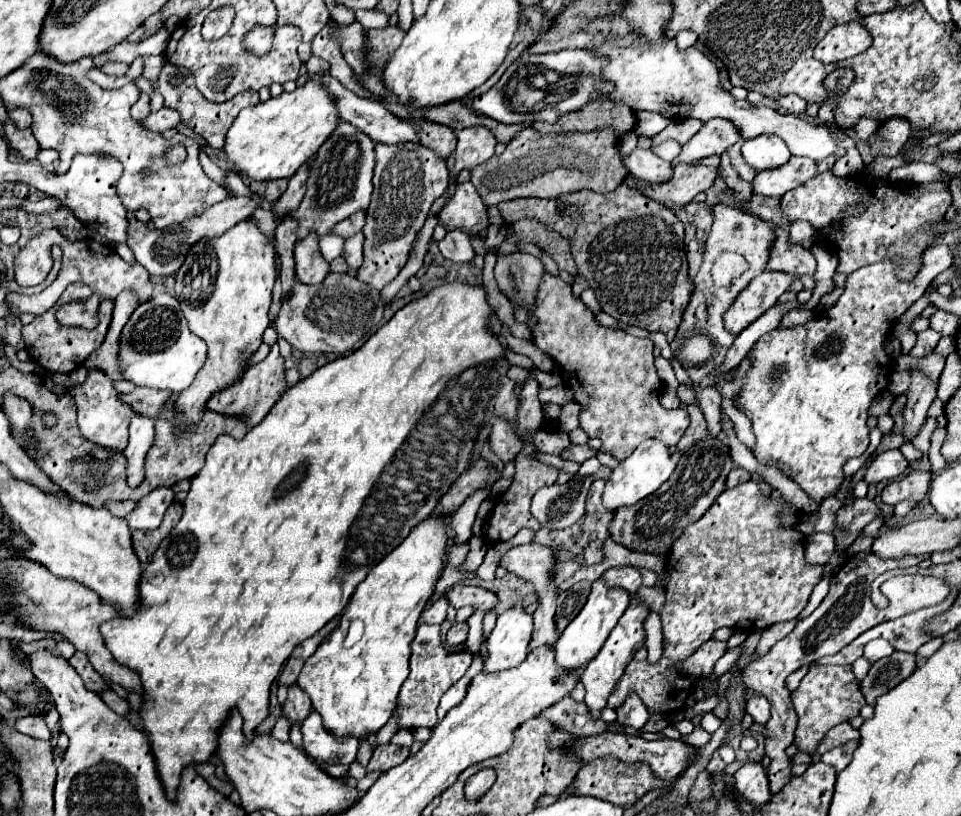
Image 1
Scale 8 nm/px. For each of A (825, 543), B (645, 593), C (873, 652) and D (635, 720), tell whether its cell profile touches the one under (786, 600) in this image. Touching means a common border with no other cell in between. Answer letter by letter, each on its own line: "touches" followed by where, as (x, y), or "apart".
A: touches (804, 554)
B: touches (665, 600)
C: apart
D: touches (640, 700)

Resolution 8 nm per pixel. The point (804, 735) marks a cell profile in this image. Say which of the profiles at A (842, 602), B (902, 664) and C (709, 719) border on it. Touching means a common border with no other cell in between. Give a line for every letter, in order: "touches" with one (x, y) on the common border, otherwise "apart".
A: touches (796, 716)
B: touches (863, 694)
C: apart

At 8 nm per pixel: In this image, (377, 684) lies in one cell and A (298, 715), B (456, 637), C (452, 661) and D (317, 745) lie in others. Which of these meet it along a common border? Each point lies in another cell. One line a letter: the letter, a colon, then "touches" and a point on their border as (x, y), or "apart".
A: touches (307, 694)
B: apart
C: touches (408, 668)
D: touches (331, 731)

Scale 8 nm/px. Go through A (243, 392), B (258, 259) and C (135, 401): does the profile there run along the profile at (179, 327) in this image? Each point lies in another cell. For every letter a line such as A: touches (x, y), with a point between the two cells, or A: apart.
A: apart
B: touches (194, 335)
C: touches (155, 388)

